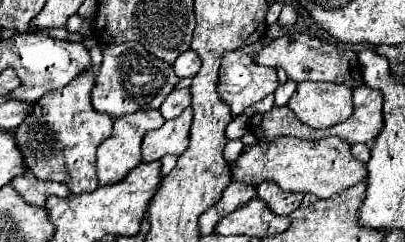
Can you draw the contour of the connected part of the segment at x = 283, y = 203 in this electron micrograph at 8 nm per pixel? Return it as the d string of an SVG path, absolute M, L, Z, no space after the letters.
M265 180L257 186L257 194L261 200L265 200L269 204L269 208L279 214L279 216L289 216L295 208L299 208L303 194L301 192L283 192L277 184L273 184L271 180Z

